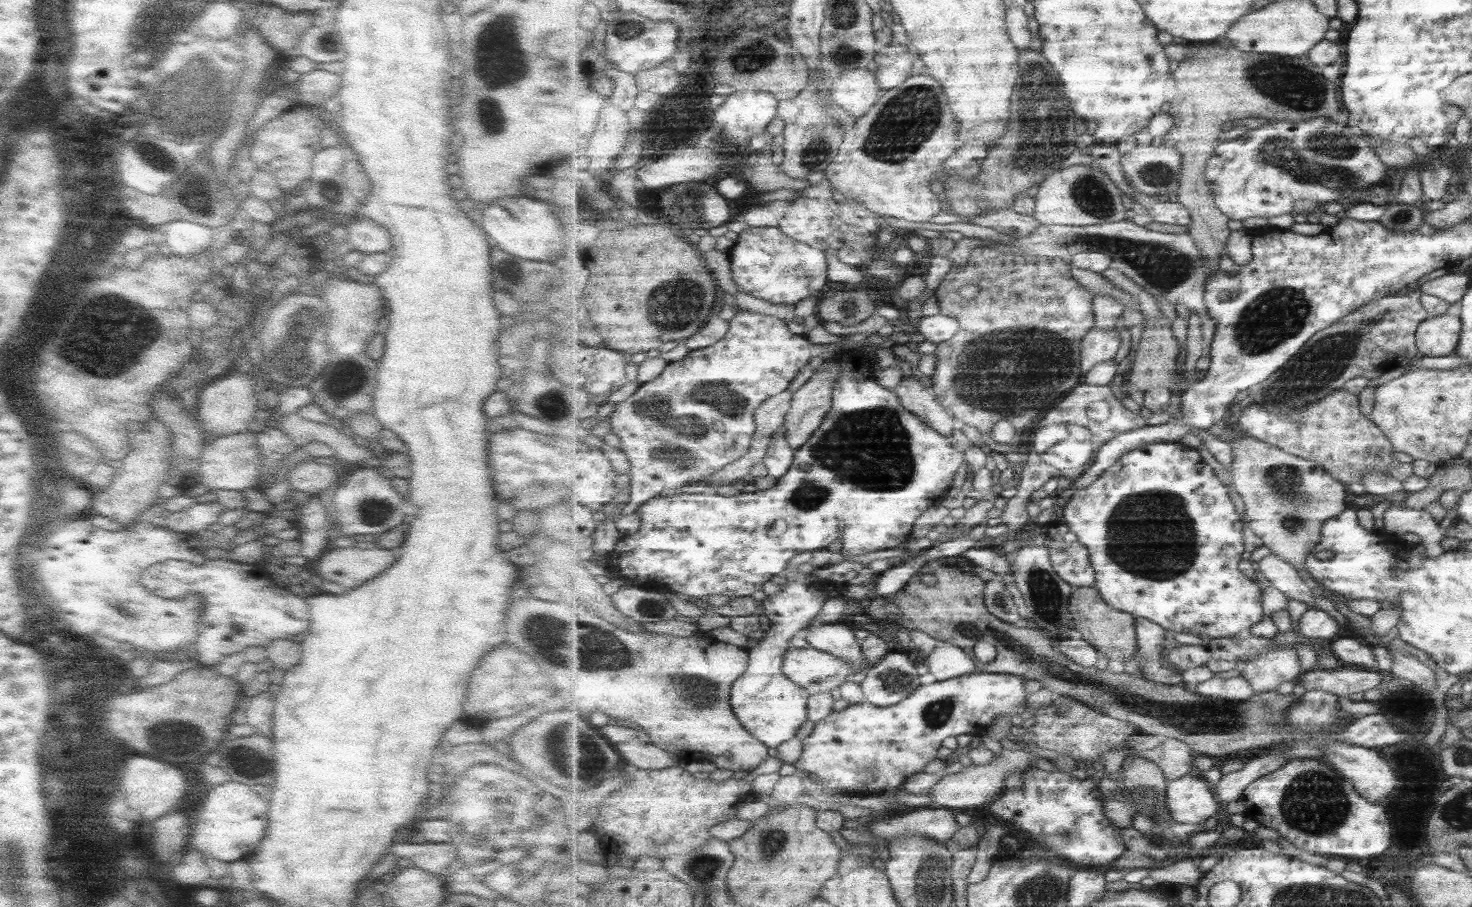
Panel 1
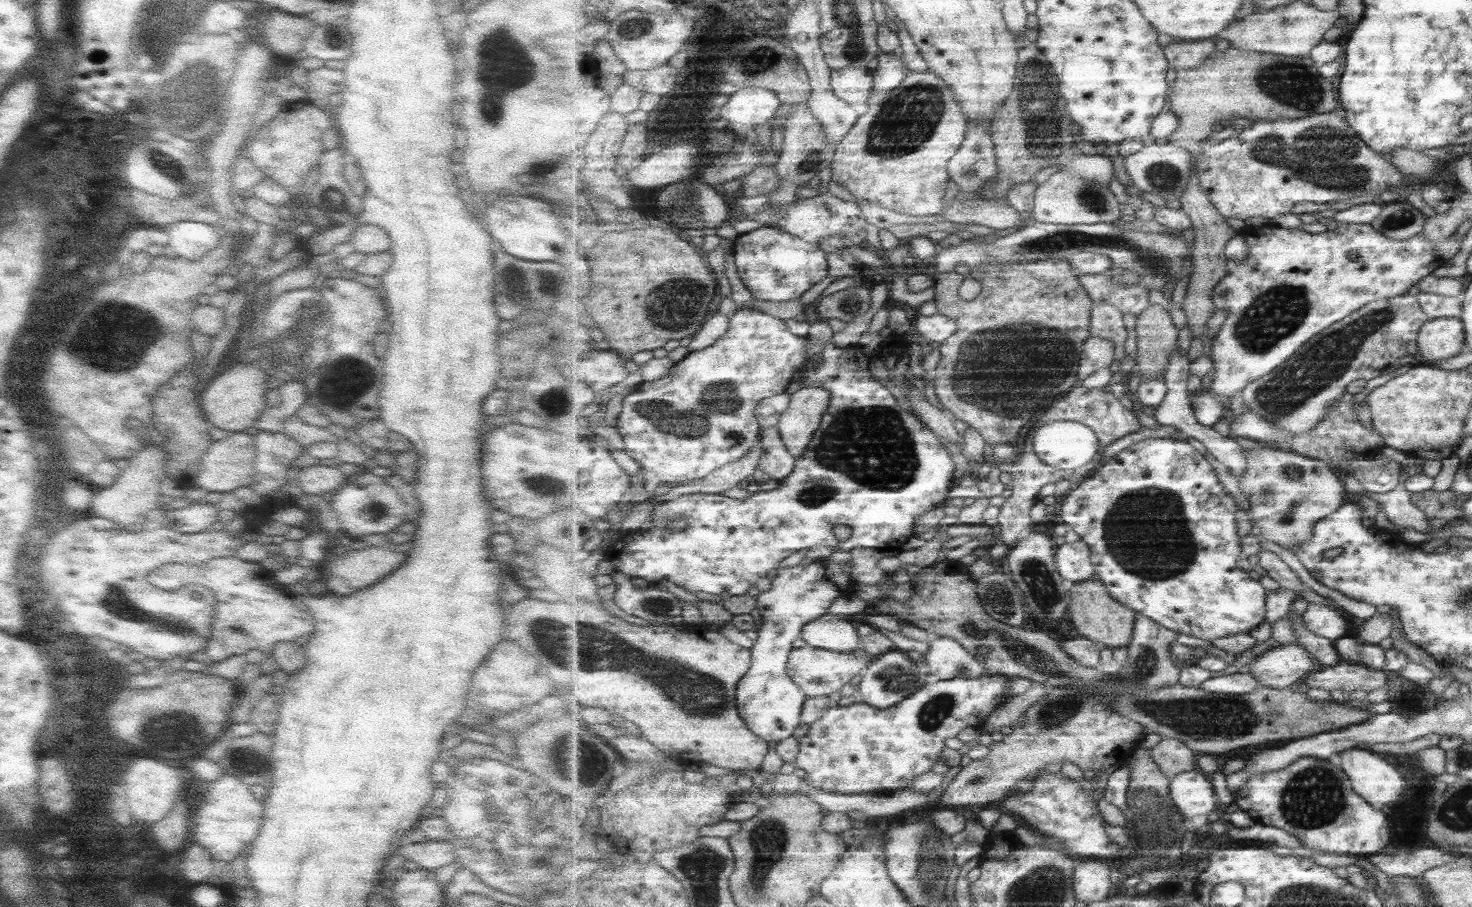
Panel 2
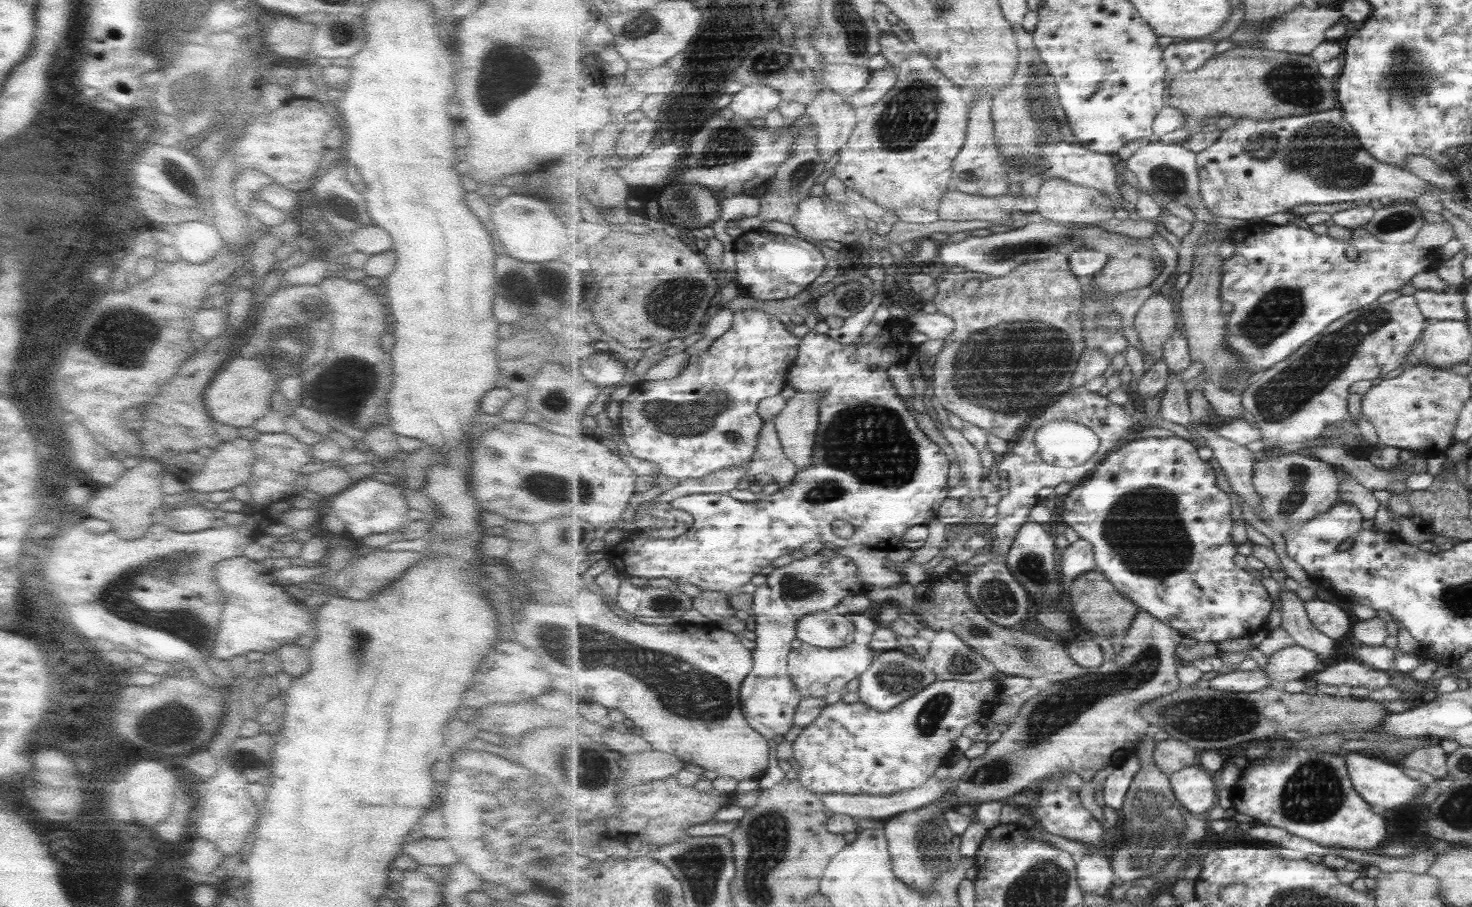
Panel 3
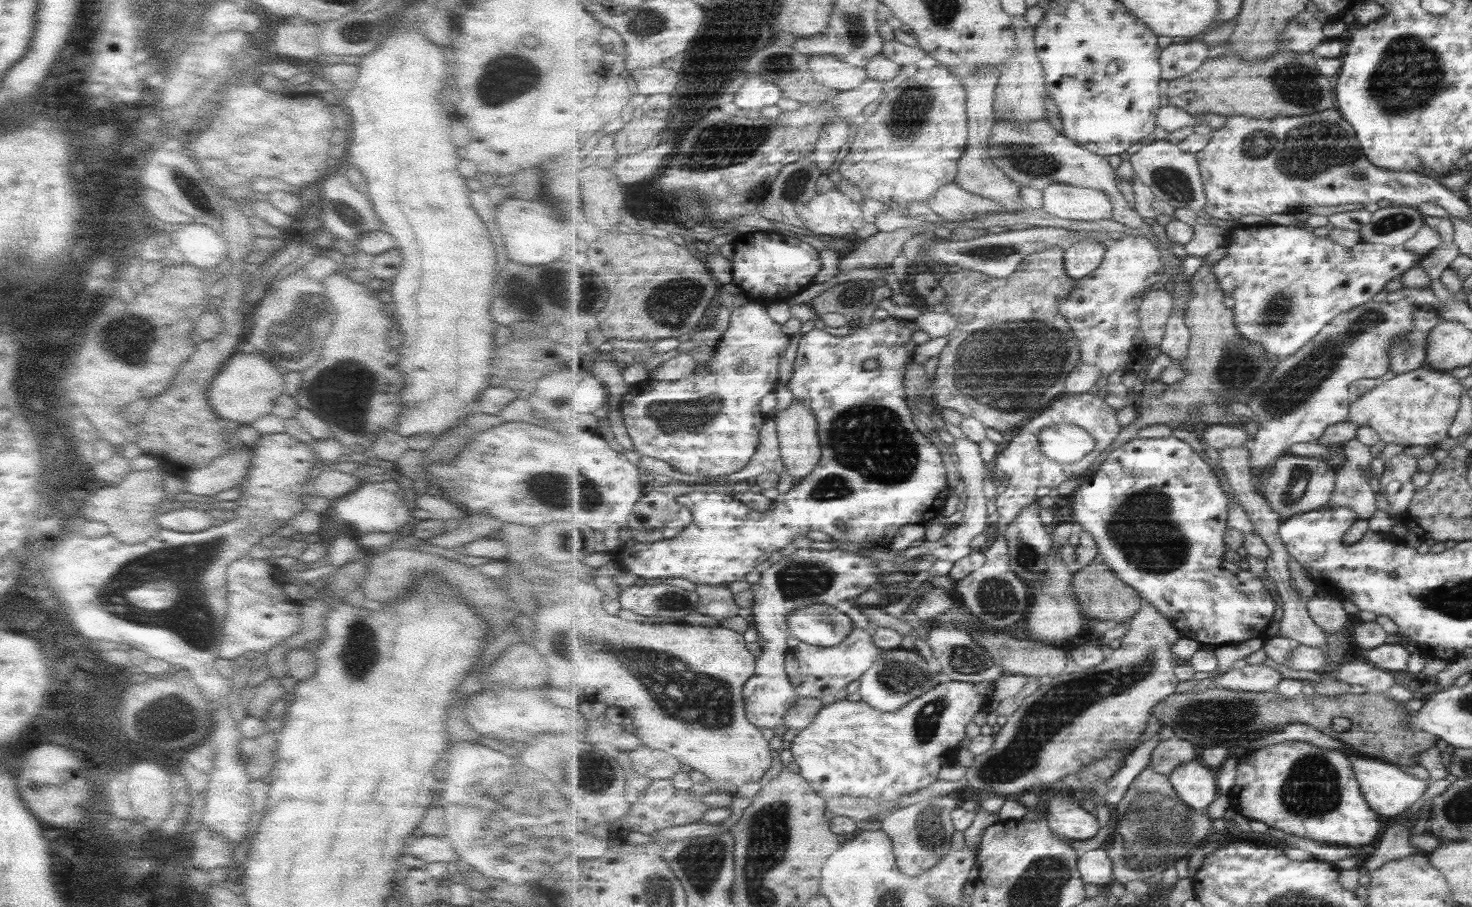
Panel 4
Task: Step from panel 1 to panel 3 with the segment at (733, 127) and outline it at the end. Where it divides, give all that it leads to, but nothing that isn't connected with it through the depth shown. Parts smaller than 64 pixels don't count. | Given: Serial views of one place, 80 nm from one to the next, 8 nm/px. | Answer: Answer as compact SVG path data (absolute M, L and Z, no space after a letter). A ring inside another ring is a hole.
M751 84L735 94L731 108L737 116L743 116L744 122L753 118L765 118L782 101L782 93L763 84Z

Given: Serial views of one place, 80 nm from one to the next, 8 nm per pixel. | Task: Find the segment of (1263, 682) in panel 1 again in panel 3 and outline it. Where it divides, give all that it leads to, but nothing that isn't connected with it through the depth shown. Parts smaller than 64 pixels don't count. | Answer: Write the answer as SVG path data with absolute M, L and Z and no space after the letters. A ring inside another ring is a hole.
M1295 645L1277 652L1268 659L1264 668L1272 678L1272 686L1282 688L1286 682L1308 679L1324 667L1322 658L1313 651Z

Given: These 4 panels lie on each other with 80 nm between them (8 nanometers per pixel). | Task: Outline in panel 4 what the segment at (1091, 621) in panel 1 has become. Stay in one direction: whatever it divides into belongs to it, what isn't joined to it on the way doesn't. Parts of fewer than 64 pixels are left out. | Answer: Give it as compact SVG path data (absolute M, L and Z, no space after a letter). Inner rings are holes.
M1098 560L1081 570L1075 571L1072 587L1088 618L1098 620L1098 622L1103 620L1110 626L1122 623L1129 624L1131 618L1139 612L1144 604L1142 596L1136 588L1125 584L1115 576L1115 572L1107 564L1103 564Z

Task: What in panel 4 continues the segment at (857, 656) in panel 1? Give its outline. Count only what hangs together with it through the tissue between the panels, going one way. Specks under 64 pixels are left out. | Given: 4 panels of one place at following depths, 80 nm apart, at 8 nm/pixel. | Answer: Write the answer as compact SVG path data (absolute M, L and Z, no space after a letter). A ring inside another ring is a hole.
M827 603L795 609L788 618L788 625L795 639L819 647L839 646L854 631L851 618Z

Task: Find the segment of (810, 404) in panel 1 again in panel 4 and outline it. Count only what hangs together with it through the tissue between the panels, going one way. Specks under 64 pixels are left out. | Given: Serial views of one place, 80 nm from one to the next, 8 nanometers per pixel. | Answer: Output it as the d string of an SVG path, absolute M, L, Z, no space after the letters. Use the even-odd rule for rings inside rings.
M793 400L786 409L777 412L775 420L778 428L780 449L786 471L793 477L793 483L799 485L806 476L818 466L822 458L822 444L818 433L815 413L804 402Z

